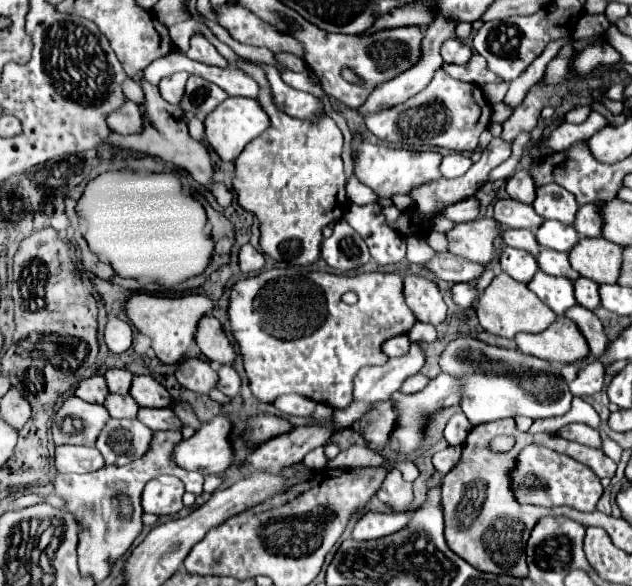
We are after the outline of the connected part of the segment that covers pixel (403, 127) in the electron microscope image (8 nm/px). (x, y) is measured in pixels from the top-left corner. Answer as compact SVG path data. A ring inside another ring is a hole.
M442 68L433 76L431 86L403 104L365 116L365 126L383 142L399 146L439 146L455 152L475 152L479 136L489 128L491 104L481 86L451 78Z

